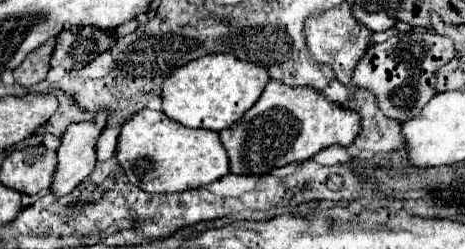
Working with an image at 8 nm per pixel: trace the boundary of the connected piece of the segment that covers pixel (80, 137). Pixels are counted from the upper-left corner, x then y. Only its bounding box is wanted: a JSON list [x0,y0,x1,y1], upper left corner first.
[51,112,107,196]

